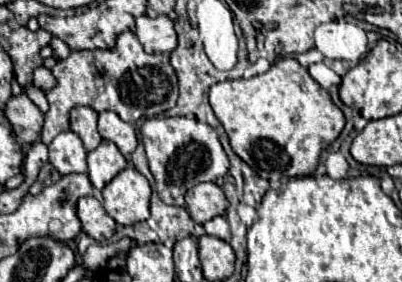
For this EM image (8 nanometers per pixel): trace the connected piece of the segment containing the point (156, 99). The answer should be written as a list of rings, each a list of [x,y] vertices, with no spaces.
[[[124,31],[118,35],[116,39],[116,47],[114,49],[94,49],[94,51],[72,51],[68,59],[58,59],[54,69],[52,69],[52,75],[56,77],[56,87],[54,89],[48,89],[46,91],[46,99],[48,99],[48,113],[44,115],[44,125],[42,127],[42,143],[50,145],[50,141],[62,133],[62,131],[68,131],[70,129],[70,121],[68,121],[68,113],[72,107],[76,105],[90,105],[92,109],[96,109],[98,113],[100,111],[106,111],[106,109],[112,109],[116,111],[126,123],[136,123],[140,117],[156,117],[156,115],[162,115],[166,113],[168,109],[172,109],[178,101],[178,79],[176,79],[176,73],[170,65],[170,59],[168,59],[168,53],[152,53],[148,55],[136,33],[134,31]]]

